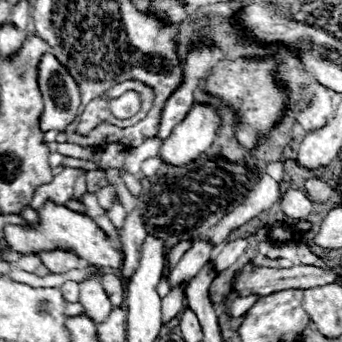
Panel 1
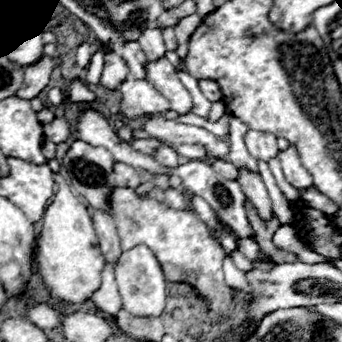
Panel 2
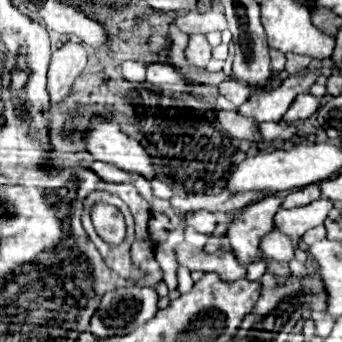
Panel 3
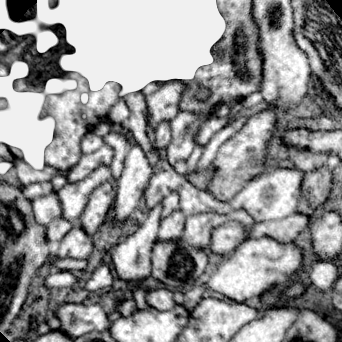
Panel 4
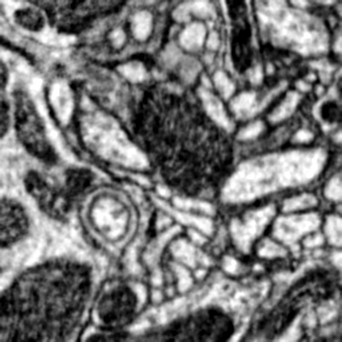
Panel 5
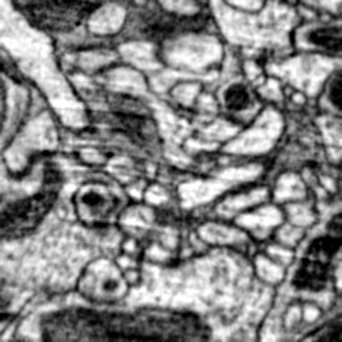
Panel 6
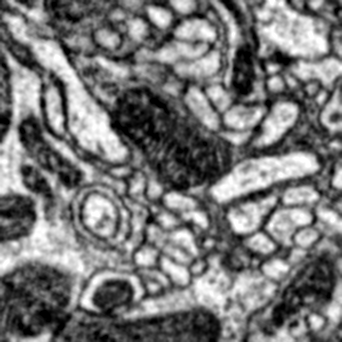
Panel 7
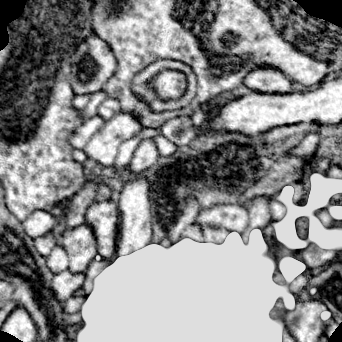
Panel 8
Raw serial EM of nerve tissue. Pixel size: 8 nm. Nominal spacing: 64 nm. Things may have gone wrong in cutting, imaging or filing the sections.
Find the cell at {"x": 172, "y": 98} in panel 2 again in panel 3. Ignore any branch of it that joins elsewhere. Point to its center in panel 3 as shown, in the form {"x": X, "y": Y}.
{"x": 292, "y": 221}

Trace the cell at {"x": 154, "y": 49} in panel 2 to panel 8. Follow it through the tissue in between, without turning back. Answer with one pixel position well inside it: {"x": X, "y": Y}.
{"x": 57, "y": 260}

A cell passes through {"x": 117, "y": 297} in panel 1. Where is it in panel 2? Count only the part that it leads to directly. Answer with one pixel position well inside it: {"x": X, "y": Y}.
{"x": 115, "y": 71}

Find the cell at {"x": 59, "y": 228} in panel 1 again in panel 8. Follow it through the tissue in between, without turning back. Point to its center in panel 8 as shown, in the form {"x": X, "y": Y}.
{"x": 104, "y": 217}

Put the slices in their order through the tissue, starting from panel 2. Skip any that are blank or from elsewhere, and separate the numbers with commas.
2, 4, 6, 8, 7, 5, 3, 1

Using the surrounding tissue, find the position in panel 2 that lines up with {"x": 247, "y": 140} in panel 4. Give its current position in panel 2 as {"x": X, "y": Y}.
{"x": 197, "y": 250}

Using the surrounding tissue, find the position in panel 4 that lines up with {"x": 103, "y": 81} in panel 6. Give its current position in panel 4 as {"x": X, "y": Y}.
{"x": 277, "y": 187}

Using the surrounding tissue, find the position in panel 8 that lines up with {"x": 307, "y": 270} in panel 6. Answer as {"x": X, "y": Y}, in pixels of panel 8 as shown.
{"x": 23, "y": 255}

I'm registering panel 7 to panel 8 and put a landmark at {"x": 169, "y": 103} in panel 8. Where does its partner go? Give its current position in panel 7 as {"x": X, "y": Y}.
{"x": 110, "y": 202}

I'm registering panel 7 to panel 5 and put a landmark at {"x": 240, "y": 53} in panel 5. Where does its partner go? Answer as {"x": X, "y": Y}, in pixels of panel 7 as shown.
{"x": 244, "y": 66}

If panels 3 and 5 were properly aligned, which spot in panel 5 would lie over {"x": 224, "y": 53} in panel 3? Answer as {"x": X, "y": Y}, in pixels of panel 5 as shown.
{"x": 219, "y": 36}

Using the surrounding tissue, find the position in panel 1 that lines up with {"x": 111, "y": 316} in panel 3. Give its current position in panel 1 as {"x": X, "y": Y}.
{"x": 64, "y": 79}

